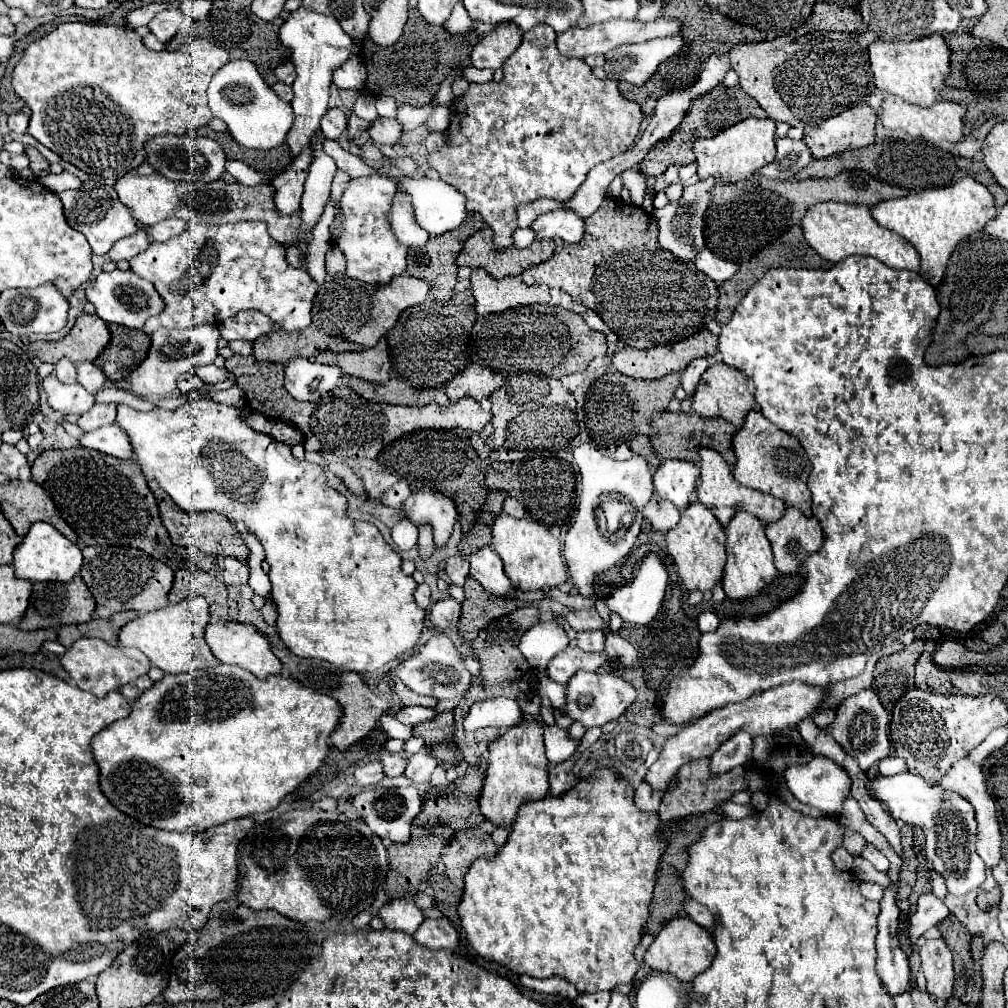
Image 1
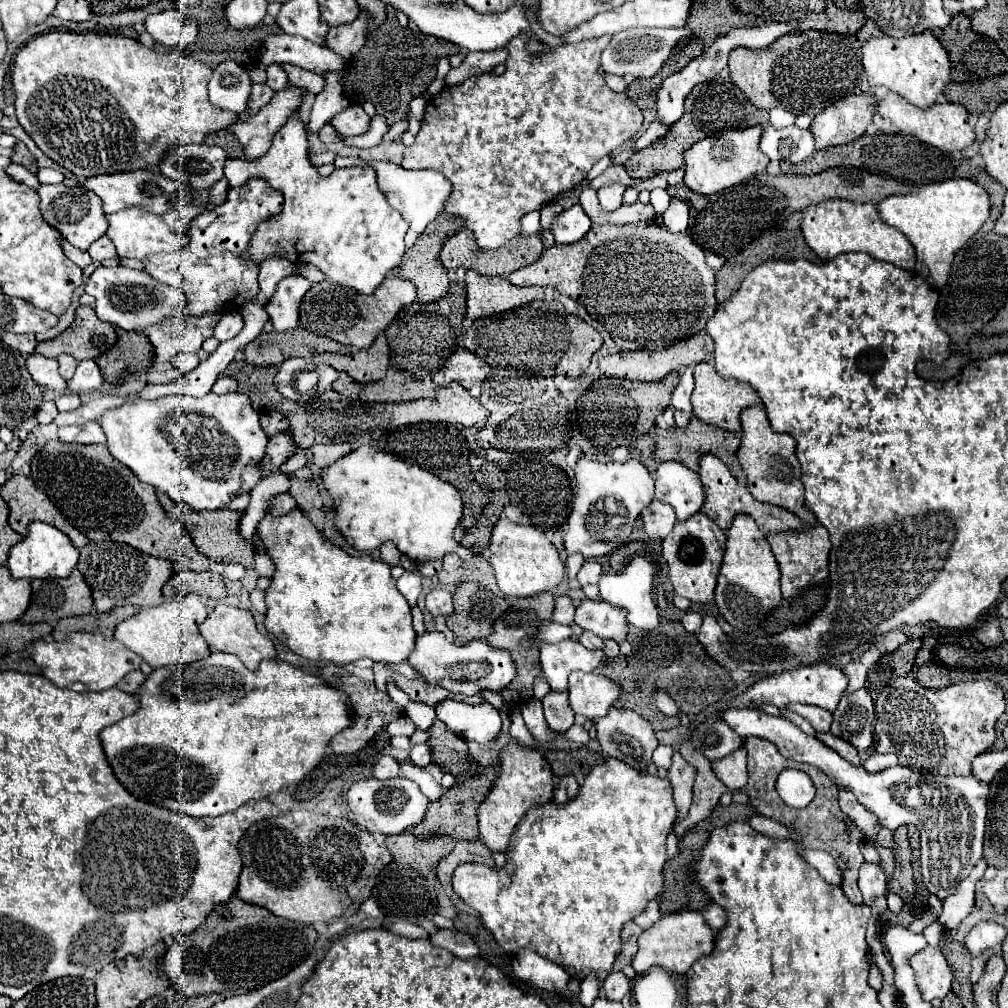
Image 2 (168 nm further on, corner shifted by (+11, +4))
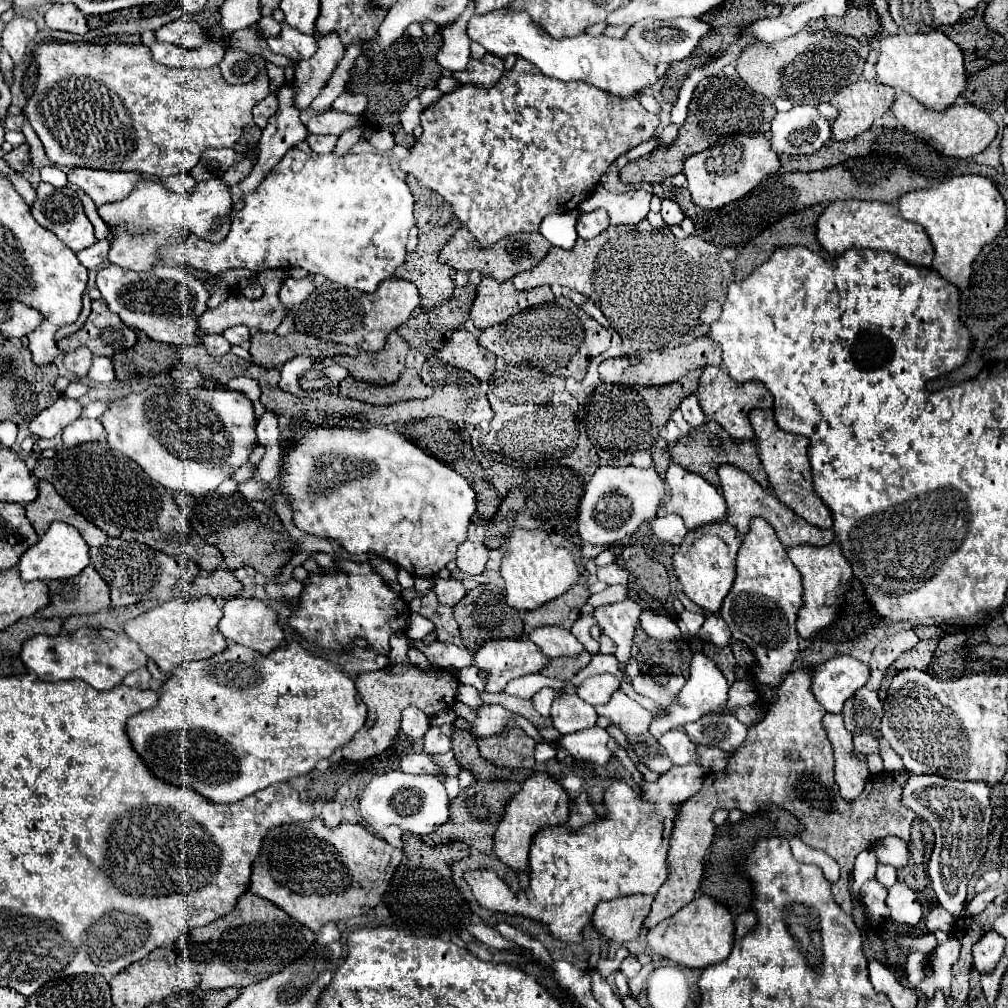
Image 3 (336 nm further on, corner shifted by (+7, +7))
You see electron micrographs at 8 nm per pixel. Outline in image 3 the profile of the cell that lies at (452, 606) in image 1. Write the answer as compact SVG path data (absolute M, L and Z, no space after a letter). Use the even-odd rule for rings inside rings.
M436 579L434 591L438 595L438 603L448 605L448 607L454 607L458 603L458 599L462 599L466 595L466 589L456 579Z

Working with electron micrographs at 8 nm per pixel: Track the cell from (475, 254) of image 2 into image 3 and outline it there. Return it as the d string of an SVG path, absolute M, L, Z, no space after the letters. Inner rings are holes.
M460 227L450 239L448 243L442 247L440 251L440 261L444 265L450 265L456 271L473 271L476 270L485 276L490 276L502 283L511 280L516 273L520 271L528 271L534 265L538 265L546 253L550 251L550 243L540 235L540 233L522 233L518 237L506 237L498 243L494 243L492 247L480 247L478 241L472 237L472 233L466 227Z

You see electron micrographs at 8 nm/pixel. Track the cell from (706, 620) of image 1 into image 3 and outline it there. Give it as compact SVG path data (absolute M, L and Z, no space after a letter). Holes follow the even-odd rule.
M682 611L678 615L678 627L682 631L684 637L692 637L698 633L698 629L702 627L704 623L704 617L698 615L698 613L690 613L690 611Z

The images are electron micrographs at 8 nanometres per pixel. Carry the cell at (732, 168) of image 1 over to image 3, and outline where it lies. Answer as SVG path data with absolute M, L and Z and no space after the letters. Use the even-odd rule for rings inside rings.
M732 135L716 141L708 149L694 153L684 163L684 175L688 179L688 191L692 201L704 211L712 211L744 197L752 191L766 175L774 175L780 169L778 155L770 149L766 137L748 137Z

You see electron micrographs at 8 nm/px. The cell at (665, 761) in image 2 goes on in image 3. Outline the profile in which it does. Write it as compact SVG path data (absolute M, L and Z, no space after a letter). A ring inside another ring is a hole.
M671 729L668 733L664 733L658 739L658 743L666 749L666 753L674 765L692 763L696 759L696 745L685 732L679 729Z

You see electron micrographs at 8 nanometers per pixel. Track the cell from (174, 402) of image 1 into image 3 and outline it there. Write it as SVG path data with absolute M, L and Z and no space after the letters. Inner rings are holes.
M62 395L52 407L38 413L38 417L30 423L30 431L32 431L34 437L52 439L66 425L74 423L80 415L82 415L82 405L76 399Z

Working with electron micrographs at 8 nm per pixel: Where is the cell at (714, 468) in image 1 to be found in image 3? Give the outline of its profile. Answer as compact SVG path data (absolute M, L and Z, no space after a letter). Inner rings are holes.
M720 465L718 467L718 477L720 477L722 495L724 495L726 505L728 505L726 521L732 527L736 527L740 533L746 533L748 523L750 523L752 517L762 517L762 519L766 519L774 527L778 539L786 547L792 547L792 545L828 545L828 543L834 541L834 533L830 529L818 529L818 527L810 525L810 523L806 523L792 509L788 509L784 503L780 503L774 495L764 491L746 471L740 471L734 465Z

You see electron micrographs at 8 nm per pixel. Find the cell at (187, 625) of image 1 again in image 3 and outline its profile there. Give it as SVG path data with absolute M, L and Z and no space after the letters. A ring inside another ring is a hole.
M212 597L184 599L184 601L172 599L146 611L136 619L130 619L124 631L164 673L172 673L182 663L208 659L226 647L226 639L216 629L220 617L222 609L216 605Z

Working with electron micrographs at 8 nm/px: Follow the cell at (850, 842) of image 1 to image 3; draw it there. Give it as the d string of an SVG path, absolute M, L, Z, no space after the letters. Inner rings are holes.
M878 863L876 879L878 879L882 885L892 887L892 885L896 883L896 867L892 867L892 865L884 865L884 863Z

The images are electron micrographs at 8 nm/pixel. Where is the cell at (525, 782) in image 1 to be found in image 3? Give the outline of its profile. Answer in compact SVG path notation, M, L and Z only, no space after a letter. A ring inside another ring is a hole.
M536 771L530 777L526 777L520 791L508 799L504 807L504 815L494 833L494 851L500 857L500 861L516 871L526 871L528 869L528 847L532 843L532 837L538 833L538 829L546 825L566 823L568 803L570 803L568 793L552 775Z

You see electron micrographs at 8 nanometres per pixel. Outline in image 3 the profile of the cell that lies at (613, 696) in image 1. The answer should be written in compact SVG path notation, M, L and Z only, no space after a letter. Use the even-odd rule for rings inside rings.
M608 673L594 675L594 677L588 677L578 687L578 697L590 703L592 707L596 707L596 705L604 705L616 689L618 689L618 679L614 675L608 675Z

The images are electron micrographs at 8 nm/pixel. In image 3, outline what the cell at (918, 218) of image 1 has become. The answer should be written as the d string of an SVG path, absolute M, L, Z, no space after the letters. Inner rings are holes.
M980 175L952 177L930 189L916 189L904 193L898 201L900 215L924 227L934 247L932 269L956 287L970 283L972 261L982 245L990 243L1006 225L1006 205L994 183Z

